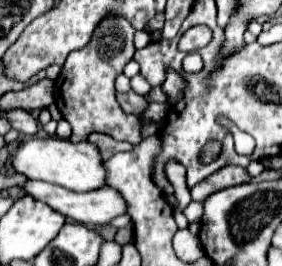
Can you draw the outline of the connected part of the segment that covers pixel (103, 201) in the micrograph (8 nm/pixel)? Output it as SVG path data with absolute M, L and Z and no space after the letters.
M28 180L24 184L26 192L30 192L34 198L46 202L48 206L52 206L54 210L58 210L60 214L64 214L66 218L70 220L76 220L80 224L94 224L94 226L104 226L104 224L110 224L116 216L122 216L128 206L126 206L126 200L122 200L122 194L110 186L104 186L100 190L92 190L92 192L72 192L68 188L62 188L62 186L56 186L56 184L48 184L48 182L40 182L40 180Z

